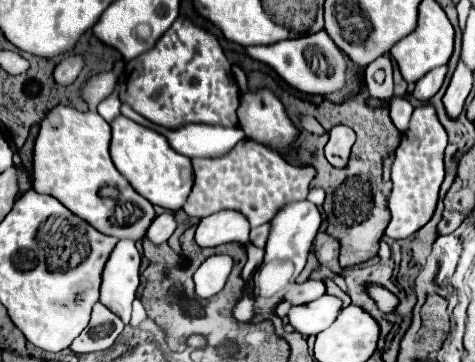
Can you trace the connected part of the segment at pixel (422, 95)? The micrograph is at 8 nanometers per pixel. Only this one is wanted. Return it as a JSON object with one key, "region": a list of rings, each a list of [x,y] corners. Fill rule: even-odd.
{"region":[[[439,66],[439,68],[433,68],[431,72],[427,72],[415,86],[413,90],[413,96],[421,102],[429,102],[441,88],[443,84],[443,78],[445,78],[445,72],[447,72],[447,66]]]}

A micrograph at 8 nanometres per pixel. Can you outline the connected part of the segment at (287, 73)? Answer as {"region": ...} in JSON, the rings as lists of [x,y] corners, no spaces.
{"region":[[[325,30],[295,40],[275,42],[271,46],[251,46],[247,48],[247,54],[253,60],[271,66],[289,86],[303,94],[329,96],[333,92],[339,92],[349,80],[349,58],[337,48],[337,44],[329,38]]]}

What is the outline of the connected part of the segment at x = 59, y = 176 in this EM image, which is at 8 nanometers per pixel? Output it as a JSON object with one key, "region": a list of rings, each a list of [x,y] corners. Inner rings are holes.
{"region":[[[55,106],[39,126],[33,148],[31,184],[35,192],[61,200],[61,204],[85,222],[93,224],[101,234],[119,240],[139,240],[153,222],[155,208],[117,172],[109,156],[109,140],[111,128],[97,112],[79,112],[69,106]]]}

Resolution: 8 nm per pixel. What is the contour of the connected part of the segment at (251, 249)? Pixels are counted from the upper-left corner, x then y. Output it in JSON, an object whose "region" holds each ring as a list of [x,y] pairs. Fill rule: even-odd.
{"region":[[[247,244],[247,262],[245,262],[243,270],[257,270],[261,262],[263,262],[263,250],[253,244]]]}

